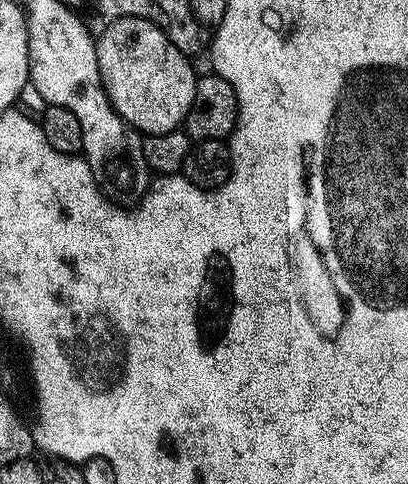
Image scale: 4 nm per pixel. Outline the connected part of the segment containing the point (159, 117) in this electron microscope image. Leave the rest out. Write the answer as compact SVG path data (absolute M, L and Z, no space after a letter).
M116 20L105 25L107 28L103 30L102 37L97 37L96 43L98 46L98 65L100 66L100 78L102 79L102 85L106 91L106 97L110 100L110 105L118 111L119 116L126 121L127 125L131 129L134 128L138 132L142 132L143 137L148 136L163 136L169 132L179 131L185 125L186 115L188 110L192 106L192 98L196 98L196 86L199 82L199 77L194 76L194 68L191 61L183 55L182 51L174 45L172 41L162 33L162 29L151 24L148 20Z

